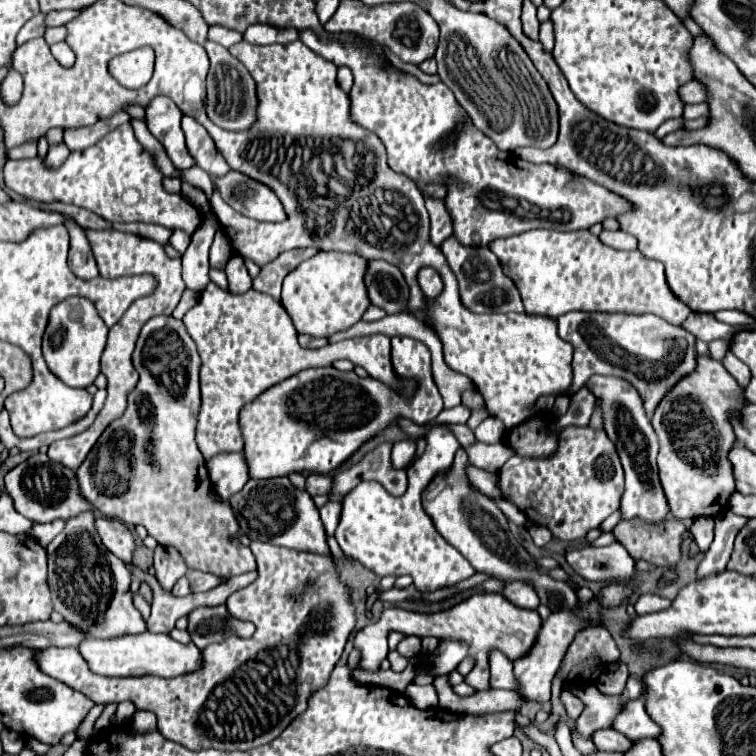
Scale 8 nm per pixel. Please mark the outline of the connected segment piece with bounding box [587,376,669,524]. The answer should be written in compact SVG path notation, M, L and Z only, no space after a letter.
M591 376L587 388L595 396L603 396L603 400L607 400L607 408L603 408L605 432L615 444L625 470L625 492L619 508L621 520L633 520L637 516L647 524L663 522L669 514L669 504L663 486L659 482L659 470L655 462L659 444L657 444L655 430L651 428L651 420L643 412L643 402L639 400L639 394L635 392L635 388L631 388L631 384L627 384L627 380L619 380L611 376Z

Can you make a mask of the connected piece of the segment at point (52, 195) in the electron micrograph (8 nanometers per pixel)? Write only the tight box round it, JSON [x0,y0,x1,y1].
[5,124,201,236]

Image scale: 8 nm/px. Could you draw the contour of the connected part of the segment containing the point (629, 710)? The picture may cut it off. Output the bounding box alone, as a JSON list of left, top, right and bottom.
[615,700,661,742]

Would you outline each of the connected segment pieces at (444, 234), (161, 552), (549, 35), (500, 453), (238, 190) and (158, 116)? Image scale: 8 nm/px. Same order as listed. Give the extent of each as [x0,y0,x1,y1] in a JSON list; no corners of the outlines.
[[425,196,453,248],[155,548,187,592],[539,20,555,52],[465,442,513,472],[215,172,287,222],[147,98,195,168]]

